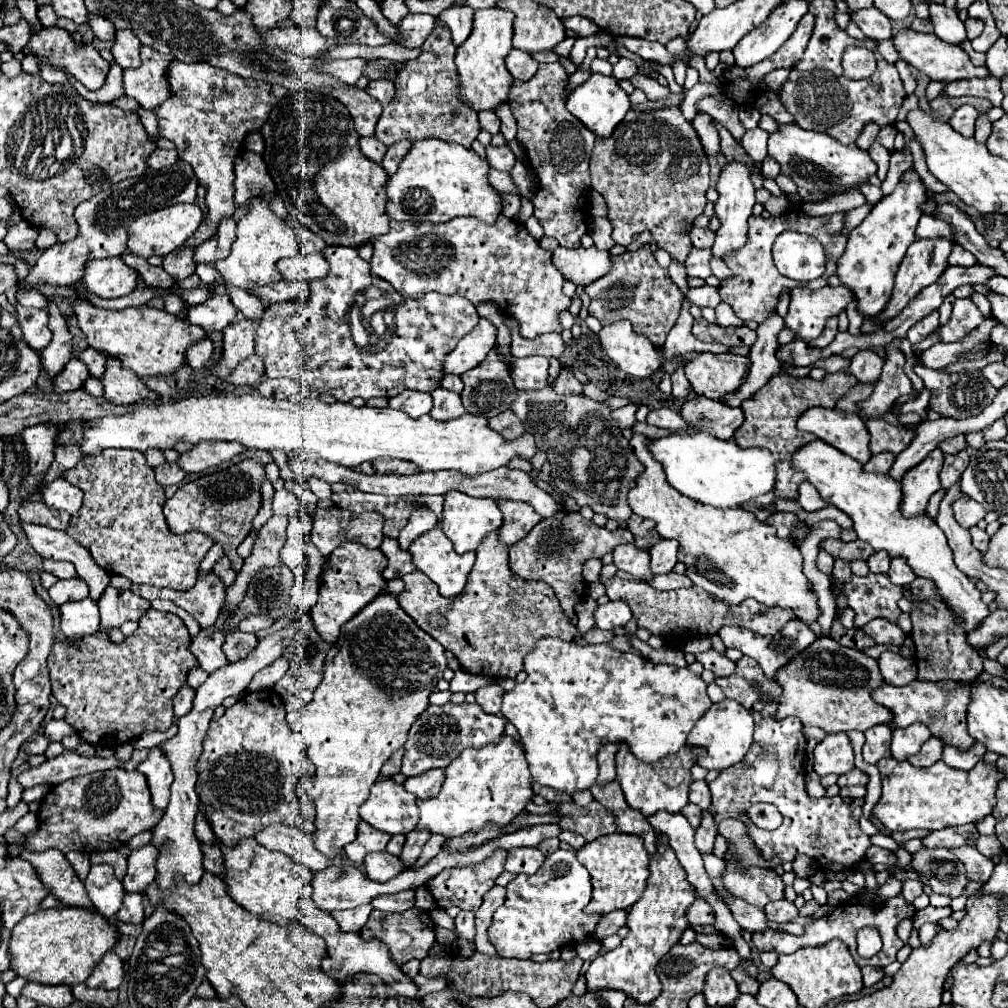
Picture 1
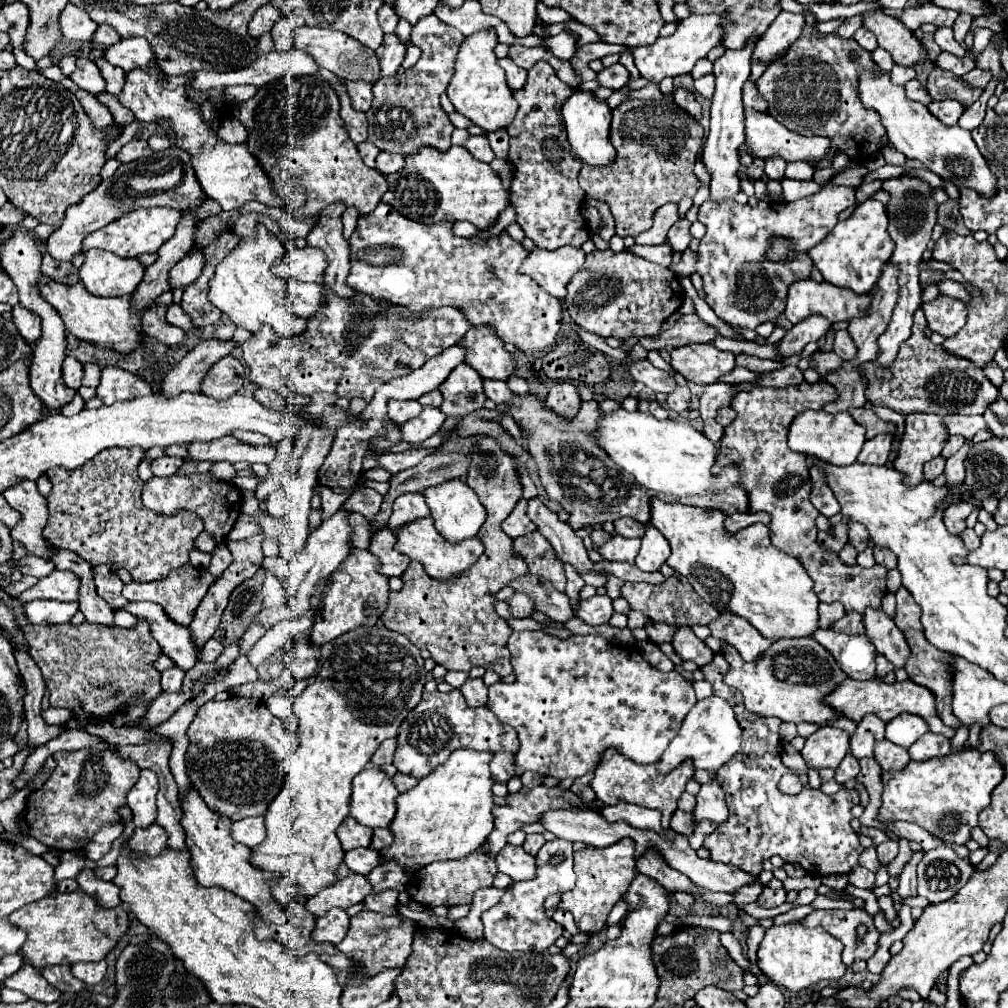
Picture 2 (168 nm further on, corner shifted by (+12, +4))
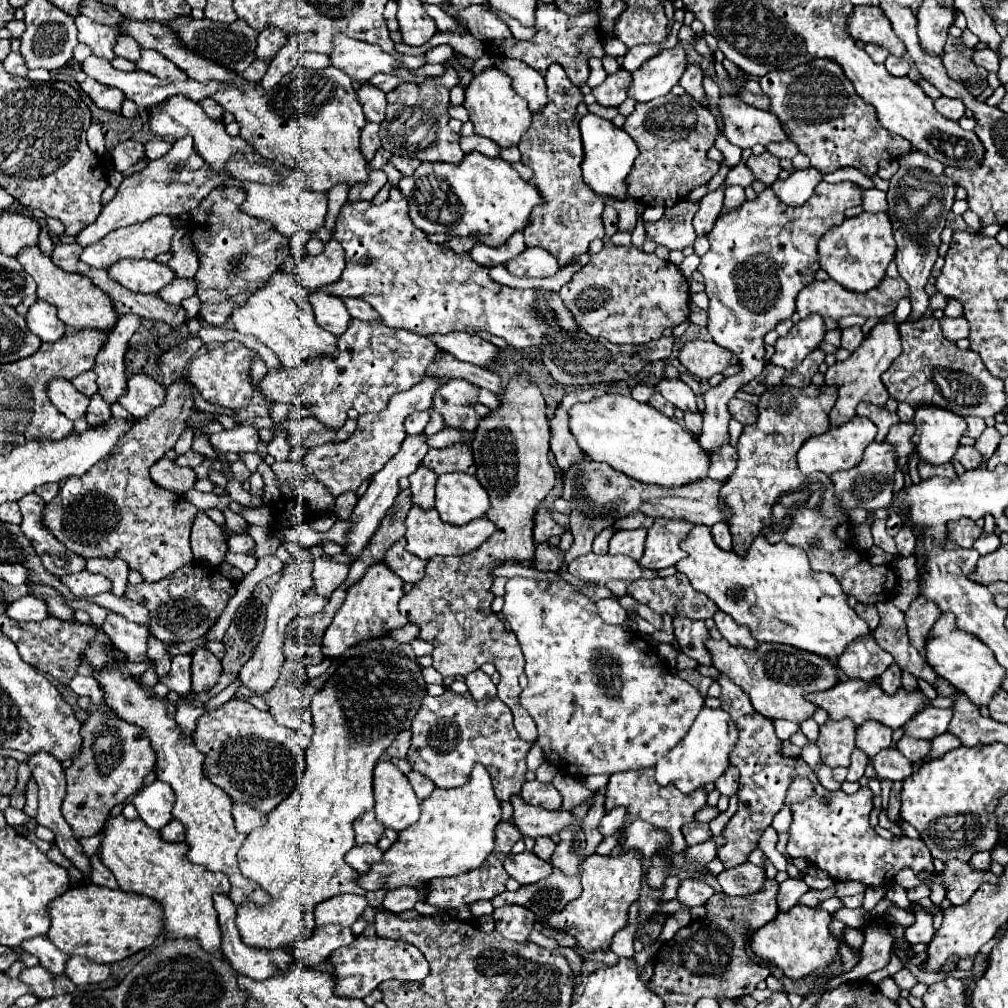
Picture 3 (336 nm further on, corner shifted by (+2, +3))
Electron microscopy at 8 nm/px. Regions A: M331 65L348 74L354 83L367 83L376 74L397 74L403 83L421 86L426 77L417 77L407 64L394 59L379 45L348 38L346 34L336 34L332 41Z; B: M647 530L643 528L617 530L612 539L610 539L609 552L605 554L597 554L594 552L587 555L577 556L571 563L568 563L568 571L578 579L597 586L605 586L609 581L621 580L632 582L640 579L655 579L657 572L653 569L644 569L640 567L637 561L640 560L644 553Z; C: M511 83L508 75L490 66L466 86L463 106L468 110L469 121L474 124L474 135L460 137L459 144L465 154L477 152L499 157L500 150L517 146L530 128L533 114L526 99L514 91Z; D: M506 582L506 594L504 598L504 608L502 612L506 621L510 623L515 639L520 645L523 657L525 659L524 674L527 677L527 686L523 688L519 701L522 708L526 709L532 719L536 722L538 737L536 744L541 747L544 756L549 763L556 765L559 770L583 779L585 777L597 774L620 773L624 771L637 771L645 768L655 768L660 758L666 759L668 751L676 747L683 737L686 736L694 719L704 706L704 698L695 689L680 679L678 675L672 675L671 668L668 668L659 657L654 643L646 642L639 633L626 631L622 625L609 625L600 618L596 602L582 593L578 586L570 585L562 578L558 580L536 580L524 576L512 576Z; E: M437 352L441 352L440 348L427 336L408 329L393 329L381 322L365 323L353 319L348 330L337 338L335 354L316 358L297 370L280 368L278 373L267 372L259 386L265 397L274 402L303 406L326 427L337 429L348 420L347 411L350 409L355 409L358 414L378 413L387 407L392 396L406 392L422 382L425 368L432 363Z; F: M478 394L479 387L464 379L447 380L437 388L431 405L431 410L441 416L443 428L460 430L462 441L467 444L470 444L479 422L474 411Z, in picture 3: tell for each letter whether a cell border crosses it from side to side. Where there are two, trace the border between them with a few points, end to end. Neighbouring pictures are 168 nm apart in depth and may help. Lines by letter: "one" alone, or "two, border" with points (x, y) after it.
A: one
B: two, border (608, 552), (612, 554), (621, 553), (636, 561)
C: two, border (474, 134), (490, 139), (501, 149)
D: one
E: one
F: one

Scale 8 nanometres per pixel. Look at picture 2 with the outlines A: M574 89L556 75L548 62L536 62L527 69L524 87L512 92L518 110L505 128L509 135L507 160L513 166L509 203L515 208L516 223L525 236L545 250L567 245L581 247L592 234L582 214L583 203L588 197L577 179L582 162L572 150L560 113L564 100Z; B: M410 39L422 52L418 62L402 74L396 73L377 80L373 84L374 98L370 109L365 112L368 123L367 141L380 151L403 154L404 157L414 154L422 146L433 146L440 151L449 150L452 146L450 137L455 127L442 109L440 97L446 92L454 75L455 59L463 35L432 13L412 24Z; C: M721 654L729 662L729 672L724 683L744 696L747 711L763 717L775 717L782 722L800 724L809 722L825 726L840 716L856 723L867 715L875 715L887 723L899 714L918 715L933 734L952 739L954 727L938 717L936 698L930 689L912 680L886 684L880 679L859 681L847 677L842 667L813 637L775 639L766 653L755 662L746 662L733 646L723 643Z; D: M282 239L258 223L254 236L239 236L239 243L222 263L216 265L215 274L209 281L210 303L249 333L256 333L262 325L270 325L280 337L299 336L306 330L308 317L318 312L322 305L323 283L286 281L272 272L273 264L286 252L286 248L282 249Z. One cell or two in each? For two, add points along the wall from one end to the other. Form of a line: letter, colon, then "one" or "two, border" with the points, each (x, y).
A: one
B: one
C: two, border (847, 677), (824, 699), (842, 714)
D: two, border (286, 281), (285, 299), (287, 303), (300, 317), (306, 319)

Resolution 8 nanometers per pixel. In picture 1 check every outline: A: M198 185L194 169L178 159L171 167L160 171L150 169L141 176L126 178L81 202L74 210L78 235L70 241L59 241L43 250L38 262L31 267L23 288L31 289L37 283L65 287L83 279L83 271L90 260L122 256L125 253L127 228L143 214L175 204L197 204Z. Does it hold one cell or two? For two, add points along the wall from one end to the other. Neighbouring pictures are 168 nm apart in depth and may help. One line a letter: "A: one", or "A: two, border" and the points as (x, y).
A: one

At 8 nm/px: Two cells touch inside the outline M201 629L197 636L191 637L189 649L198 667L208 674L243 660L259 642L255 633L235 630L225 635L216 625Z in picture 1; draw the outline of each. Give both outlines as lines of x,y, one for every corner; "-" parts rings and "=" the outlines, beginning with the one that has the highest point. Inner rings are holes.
216,625
201,629
197,636
191,637
189,649
196,658
198,667
211,674
229,664
222,651
225,634
=
232,631
225,635
225,641
222,643
222,651
232,664
246,658
256,648
259,639
255,633
246,633
241,631

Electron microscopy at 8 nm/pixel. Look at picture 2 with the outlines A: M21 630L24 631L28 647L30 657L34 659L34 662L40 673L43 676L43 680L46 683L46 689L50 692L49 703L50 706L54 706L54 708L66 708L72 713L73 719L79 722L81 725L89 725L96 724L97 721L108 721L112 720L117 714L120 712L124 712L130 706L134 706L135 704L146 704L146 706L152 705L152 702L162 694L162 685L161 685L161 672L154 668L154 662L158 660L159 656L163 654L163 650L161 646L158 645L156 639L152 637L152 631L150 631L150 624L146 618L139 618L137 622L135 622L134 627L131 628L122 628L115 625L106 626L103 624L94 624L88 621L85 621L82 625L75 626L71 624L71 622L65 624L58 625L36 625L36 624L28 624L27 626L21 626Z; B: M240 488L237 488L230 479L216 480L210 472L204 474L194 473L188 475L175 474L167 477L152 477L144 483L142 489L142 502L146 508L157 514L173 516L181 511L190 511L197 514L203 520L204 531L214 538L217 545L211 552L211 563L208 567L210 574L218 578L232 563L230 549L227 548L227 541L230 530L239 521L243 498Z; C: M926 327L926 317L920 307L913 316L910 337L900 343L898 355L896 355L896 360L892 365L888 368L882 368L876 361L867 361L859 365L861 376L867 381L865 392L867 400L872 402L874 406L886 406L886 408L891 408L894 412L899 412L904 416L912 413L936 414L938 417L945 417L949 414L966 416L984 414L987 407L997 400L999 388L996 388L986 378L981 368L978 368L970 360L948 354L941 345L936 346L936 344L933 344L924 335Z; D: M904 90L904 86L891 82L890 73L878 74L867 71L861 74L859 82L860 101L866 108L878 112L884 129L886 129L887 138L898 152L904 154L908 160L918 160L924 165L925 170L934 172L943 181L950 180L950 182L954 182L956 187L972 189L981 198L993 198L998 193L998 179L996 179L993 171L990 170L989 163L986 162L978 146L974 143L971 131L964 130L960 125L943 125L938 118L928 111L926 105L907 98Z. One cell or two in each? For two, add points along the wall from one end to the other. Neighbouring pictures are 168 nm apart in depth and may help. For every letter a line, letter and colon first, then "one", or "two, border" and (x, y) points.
A: one
B: one
C: one
D: one

